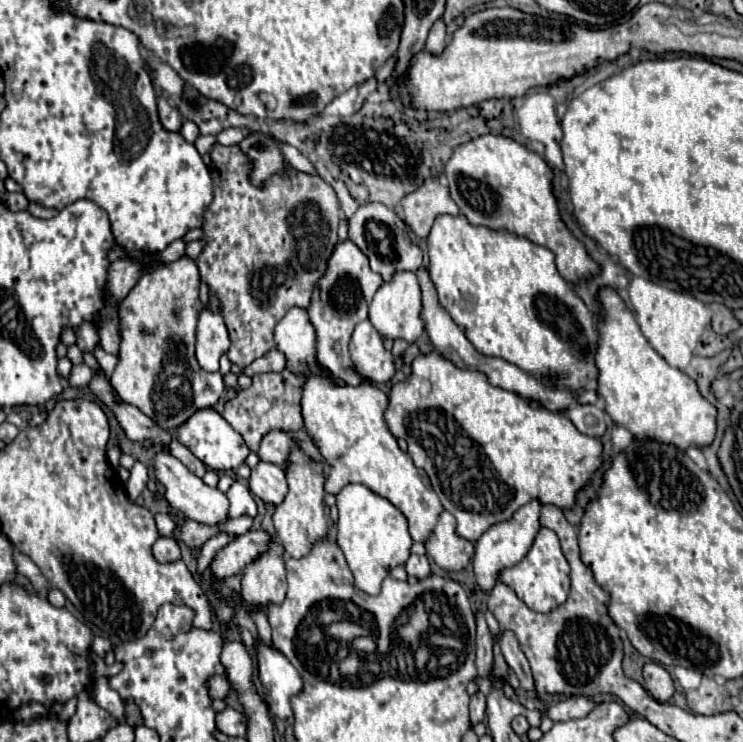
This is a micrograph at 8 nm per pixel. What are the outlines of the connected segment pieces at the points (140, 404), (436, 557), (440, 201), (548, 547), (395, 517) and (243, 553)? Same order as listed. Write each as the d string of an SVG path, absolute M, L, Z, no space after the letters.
M180 258L170 262L150 274L144 274L138 284L130 290L120 306L120 326L122 326L122 342L118 354L118 366L110 378L118 396L136 406L142 414L154 420L166 432L176 432L192 414L204 408L214 408L218 398L224 392L224 380L220 372L206 372L198 366L194 356L194 342L196 342L196 320L204 304L198 298L200 276L198 268L192 258Z
M442 512L434 534L426 540L426 554L446 572L464 570L472 556L474 544L456 534L456 518L450 512Z
M438 178L426 180L422 188L418 188L414 194L408 194L402 200L402 208L404 208L404 220L410 224L410 228L420 240L428 238L432 224L438 216L460 214L456 202L450 198L448 188Z
M540 528L526 558L514 568L504 570L500 574L500 582L508 584L528 608L544 608L544 612L552 612L564 604L570 592L570 564L562 554L558 536L548 528Z
M362 484L344 486L336 496L336 504L340 510L340 518L336 522L338 548L346 556L356 586L370 596L378 596L382 580L388 576L390 568L404 566L410 558L412 538L408 534L408 520L394 504L372 490L366 490Z
M250 530L244 536L238 536L230 546L220 550L210 564L216 578L226 578L240 574L248 564L256 562L262 554L270 550L274 536L264 530Z

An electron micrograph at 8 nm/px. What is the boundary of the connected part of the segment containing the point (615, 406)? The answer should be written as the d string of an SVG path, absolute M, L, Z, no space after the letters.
M602 288L600 290L600 300L606 310L606 318L596 324L598 334L600 334L600 344L598 344L598 354L596 354L596 366L598 366L598 394L606 402L606 412L612 418L614 424L624 426L626 430L632 432L636 440L650 438L660 444L670 444L682 452L688 448L706 448L714 442L716 438L716 416L718 410L714 404L710 404L698 390L696 382L680 372L674 366L668 366L668 362L648 344L644 338L636 316L626 308L622 298L610 290Z

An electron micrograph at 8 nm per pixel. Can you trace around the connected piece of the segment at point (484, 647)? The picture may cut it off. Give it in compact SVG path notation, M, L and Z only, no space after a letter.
M482 614L476 618L476 624L478 624L478 636L476 636L478 678L488 678L492 672L492 634L490 634Z

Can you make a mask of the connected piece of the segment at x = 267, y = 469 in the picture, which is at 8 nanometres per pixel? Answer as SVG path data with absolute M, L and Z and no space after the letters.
M260 462L256 468L252 468L250 490L258 498L262 498L266 504L278 506L284 502L284 498L288 494L286 472L276 464Z

